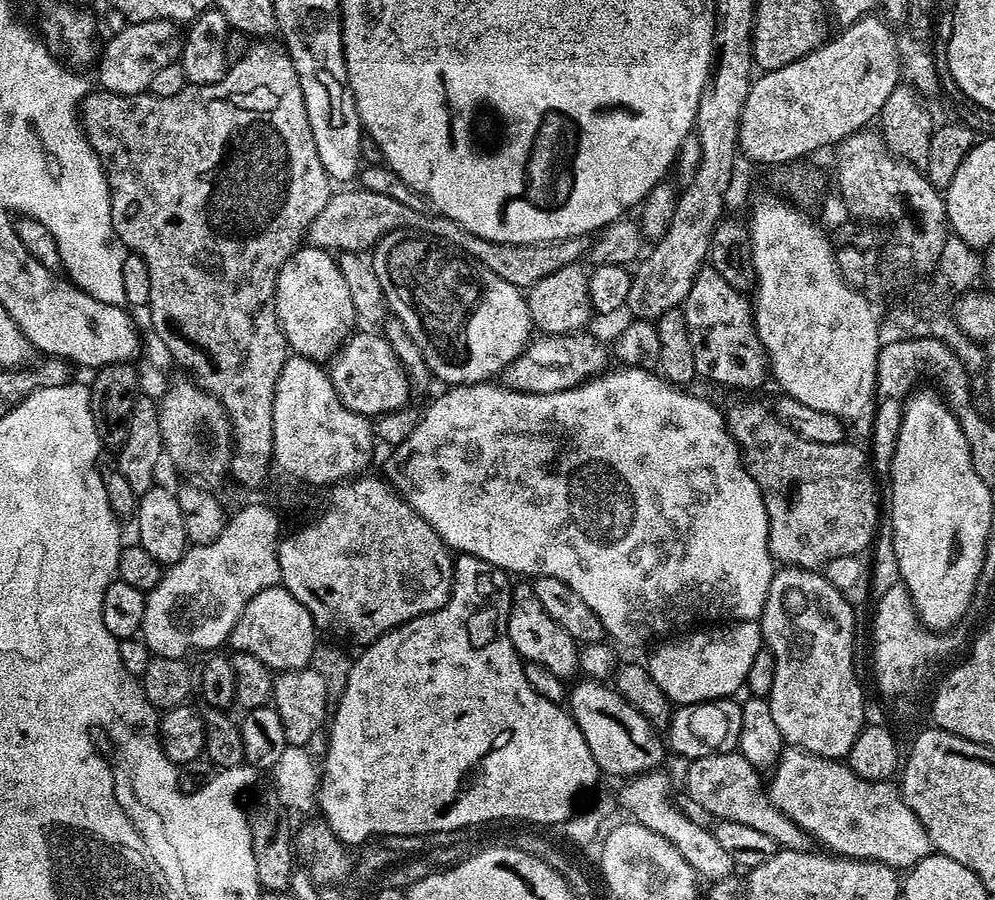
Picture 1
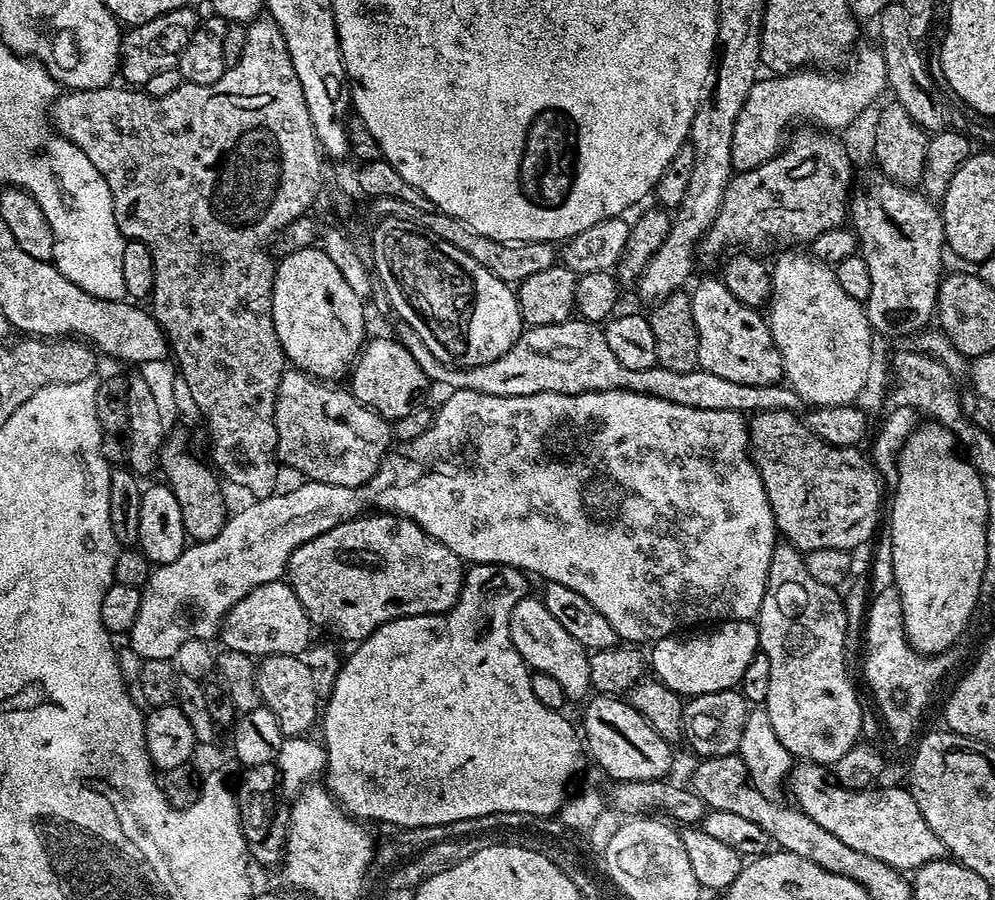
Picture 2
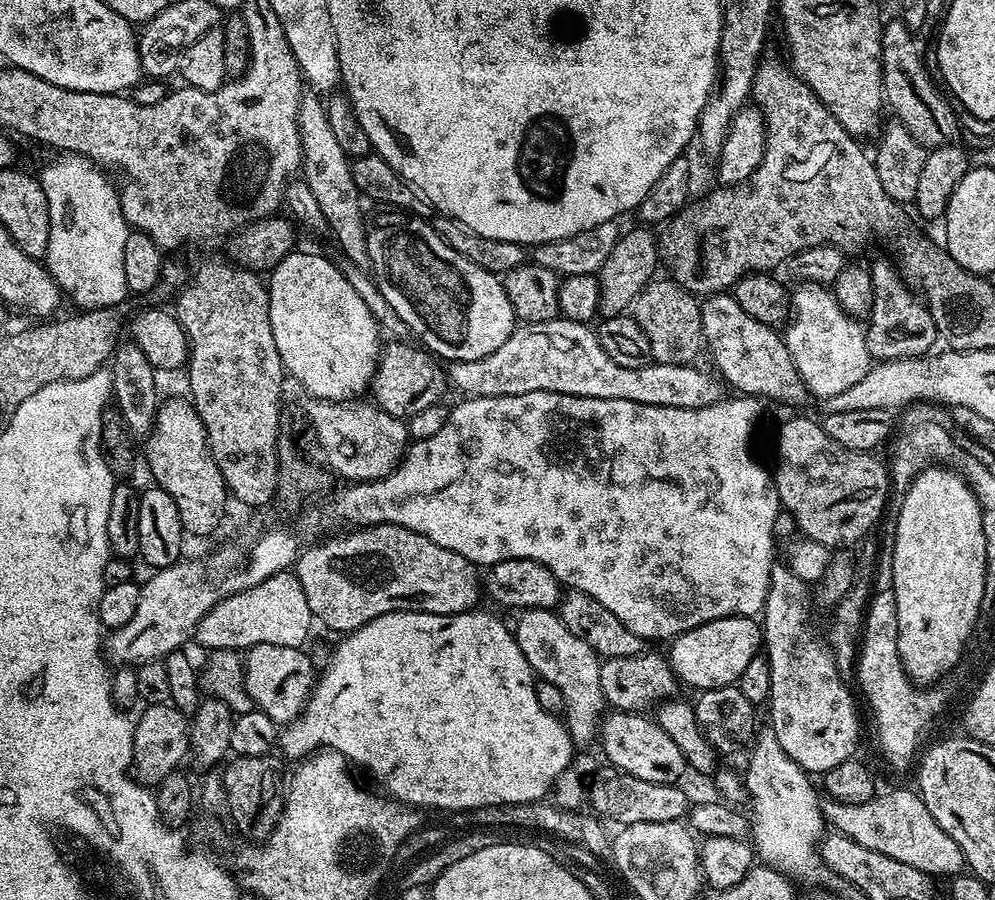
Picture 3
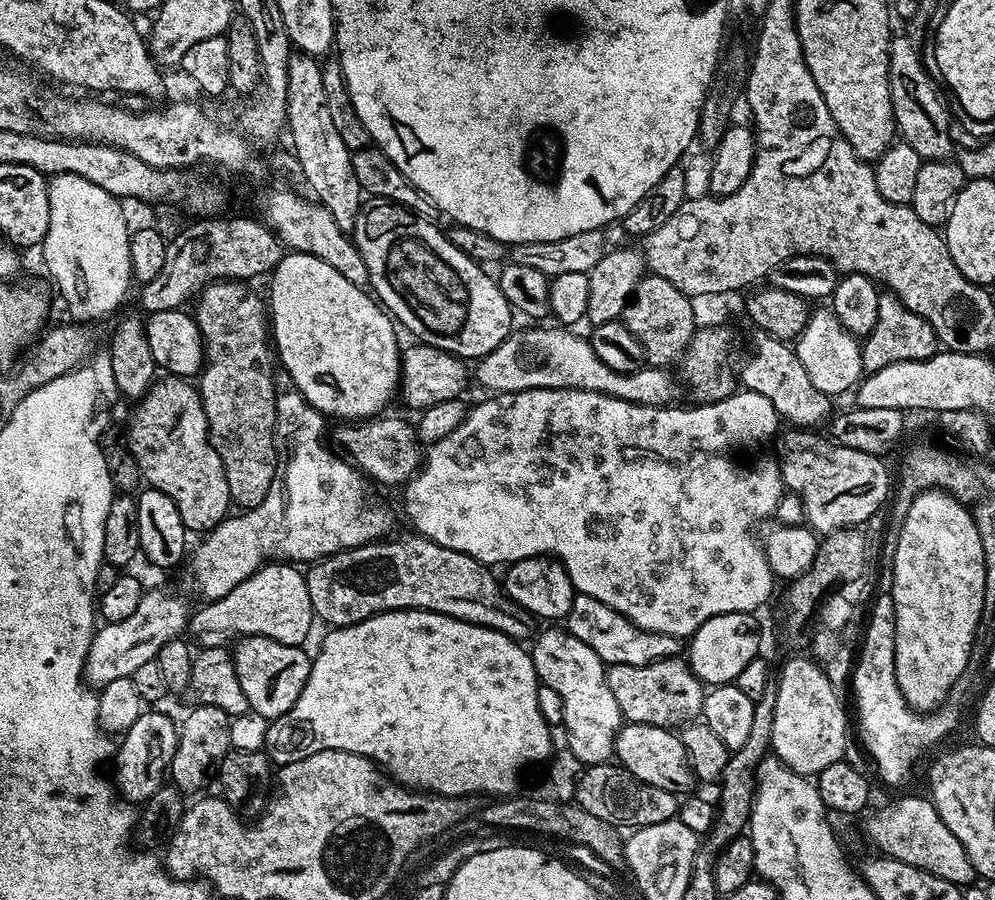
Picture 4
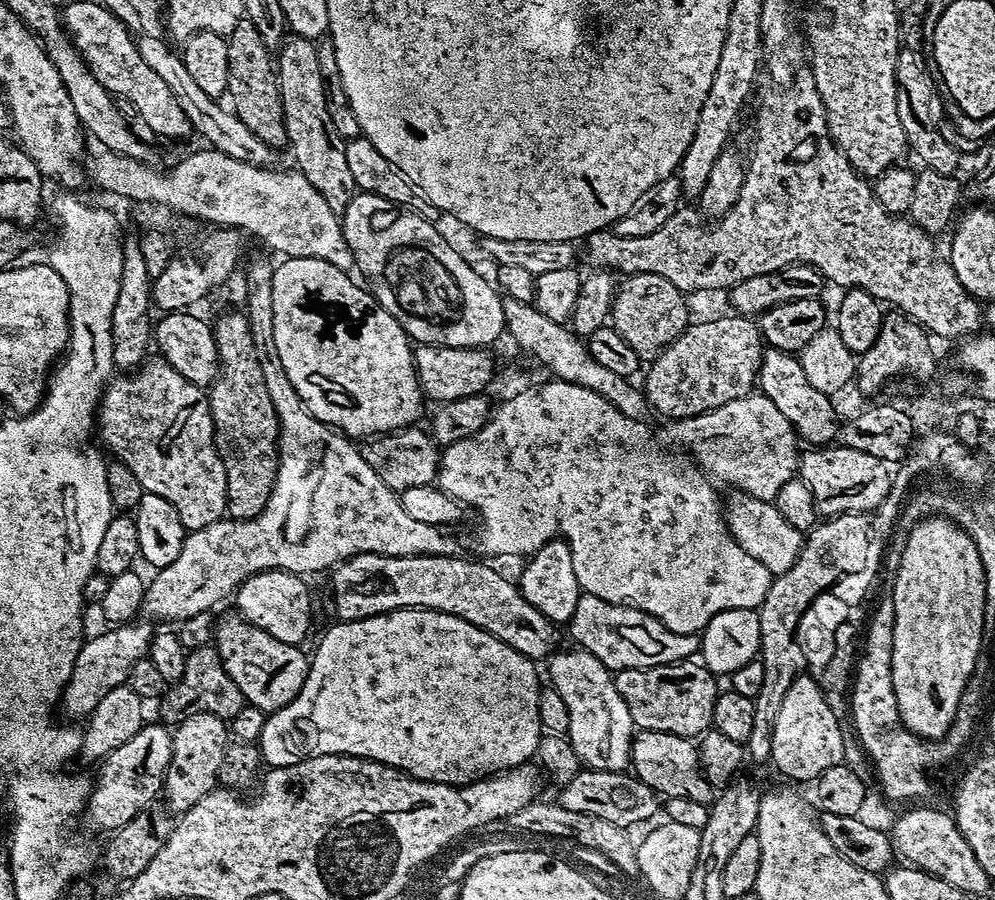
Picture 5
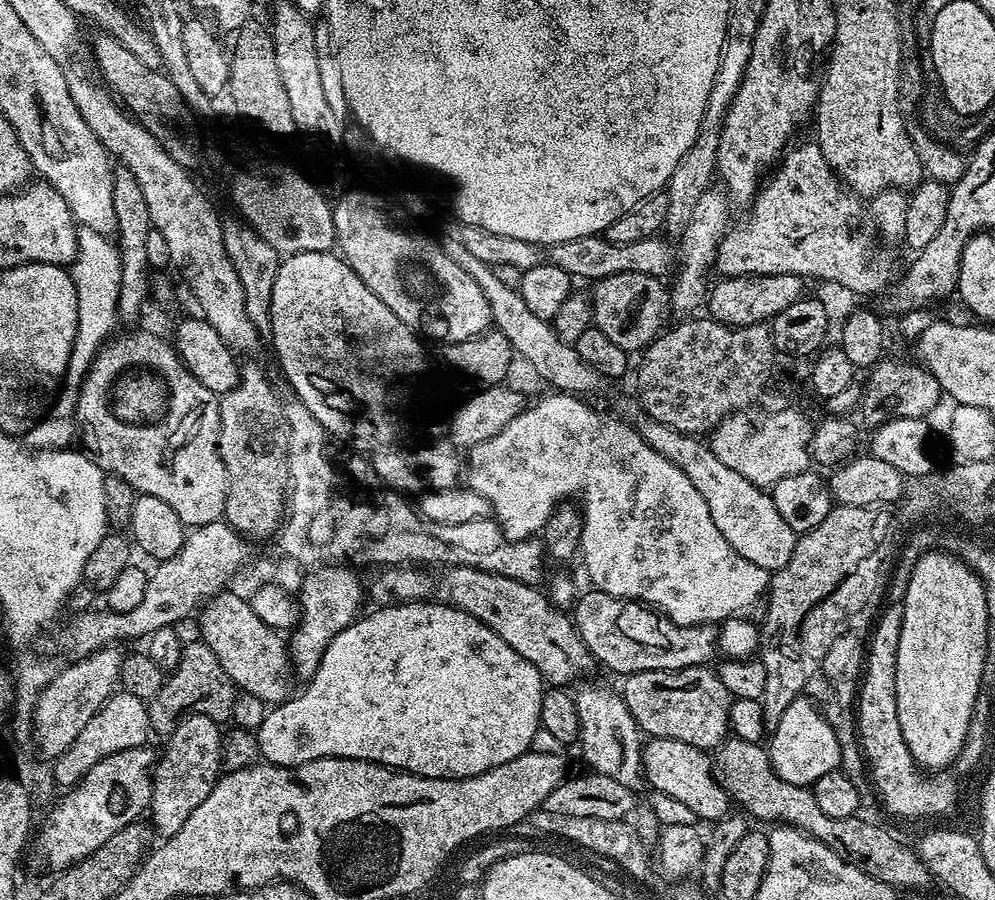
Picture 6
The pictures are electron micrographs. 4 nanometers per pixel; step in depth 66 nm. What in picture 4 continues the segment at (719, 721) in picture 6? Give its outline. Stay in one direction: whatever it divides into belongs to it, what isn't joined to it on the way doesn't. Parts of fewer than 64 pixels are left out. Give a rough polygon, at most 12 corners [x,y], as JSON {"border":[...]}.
{"border":[[683,657],[611,664],[627,723],[678,728],[705,685]]}

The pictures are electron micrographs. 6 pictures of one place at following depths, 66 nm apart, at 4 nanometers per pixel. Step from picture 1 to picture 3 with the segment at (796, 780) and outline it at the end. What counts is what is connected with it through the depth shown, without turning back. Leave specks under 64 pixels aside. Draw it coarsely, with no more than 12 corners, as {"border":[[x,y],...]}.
{"border":[[919,791],[857,804],[825,799],[825,821],[927,876],[955,878],[962,850]]}

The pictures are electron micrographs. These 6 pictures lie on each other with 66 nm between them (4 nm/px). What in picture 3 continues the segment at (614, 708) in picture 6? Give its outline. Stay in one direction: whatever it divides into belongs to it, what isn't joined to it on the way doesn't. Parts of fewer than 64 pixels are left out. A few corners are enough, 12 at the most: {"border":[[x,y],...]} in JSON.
{"border":[[525,609],[519,648],[562,693],[573,745],[597,739],[601,659],[552,610]]}

